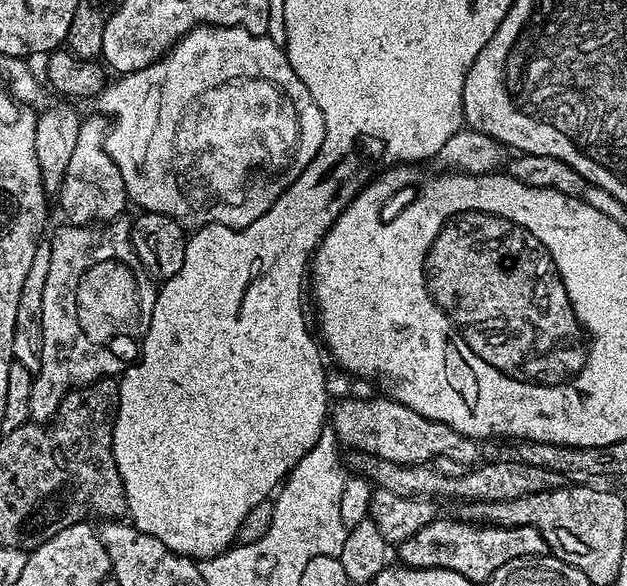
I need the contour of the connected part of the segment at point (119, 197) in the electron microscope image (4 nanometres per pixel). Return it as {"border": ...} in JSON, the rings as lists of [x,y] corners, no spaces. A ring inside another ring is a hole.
{"border":[[[101,115],[92,116],[86,116],[79,127],[79,139],[75,139],[75,151],[71,151],[59,194],[61,209],[74,225],[112,222],[122,216],[121,212],[127,206],[123,175],[105,149],[106,118]]]}

